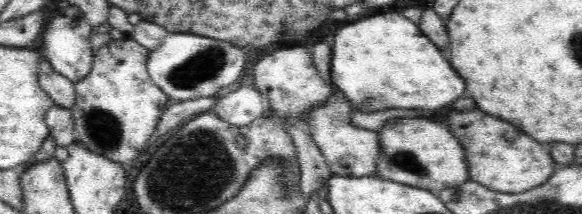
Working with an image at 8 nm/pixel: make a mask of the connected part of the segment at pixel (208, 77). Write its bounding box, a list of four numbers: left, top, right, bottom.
[148,33,245,101]

